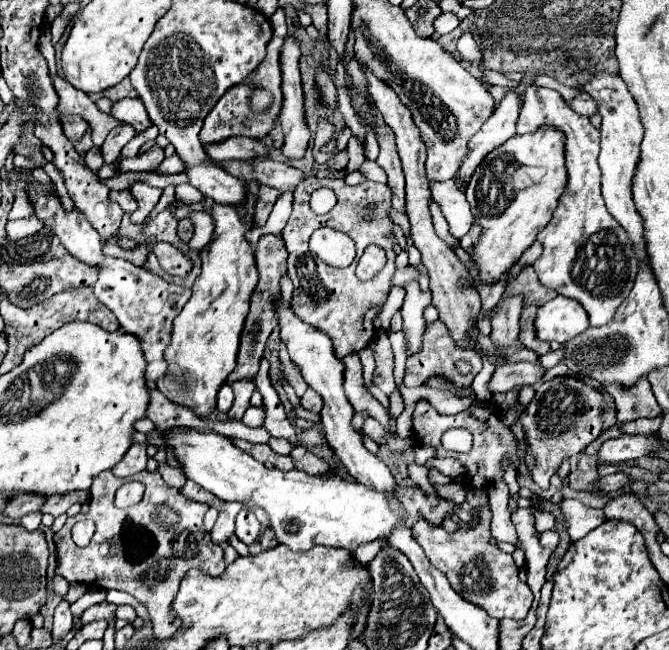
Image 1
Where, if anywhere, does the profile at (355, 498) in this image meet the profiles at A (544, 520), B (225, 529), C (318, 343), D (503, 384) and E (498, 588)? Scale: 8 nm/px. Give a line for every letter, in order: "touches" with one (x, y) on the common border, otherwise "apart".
A: apart
B: touches (237, 501)
C: touches (373, 488)
D: apart
E: touches (426, 523)

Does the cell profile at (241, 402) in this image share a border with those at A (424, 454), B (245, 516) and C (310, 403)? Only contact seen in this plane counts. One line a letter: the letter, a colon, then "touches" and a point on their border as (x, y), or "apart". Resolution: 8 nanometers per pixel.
A: apart
B: apart
C: apart

